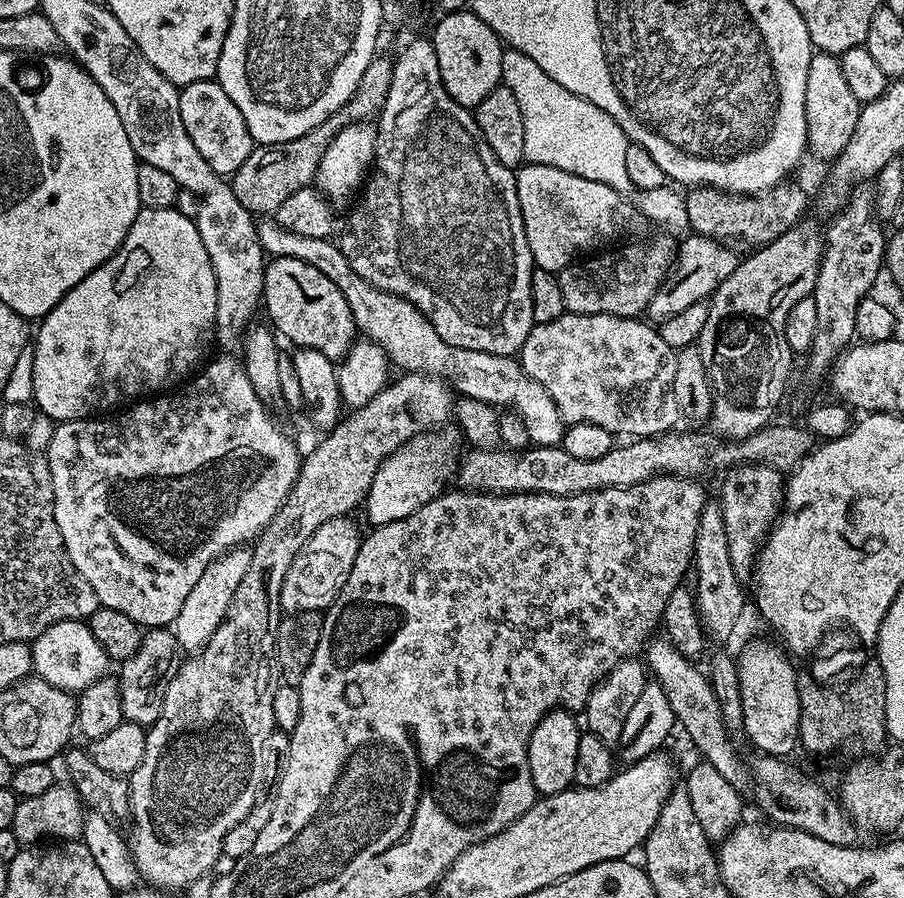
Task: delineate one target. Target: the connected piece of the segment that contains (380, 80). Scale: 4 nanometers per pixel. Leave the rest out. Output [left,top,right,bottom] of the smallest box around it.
[230,54,392,217]

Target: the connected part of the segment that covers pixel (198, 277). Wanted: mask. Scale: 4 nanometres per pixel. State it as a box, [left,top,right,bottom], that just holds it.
[32,206,217,422]

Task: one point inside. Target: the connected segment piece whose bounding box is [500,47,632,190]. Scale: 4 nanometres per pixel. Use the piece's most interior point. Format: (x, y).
(561, 129)

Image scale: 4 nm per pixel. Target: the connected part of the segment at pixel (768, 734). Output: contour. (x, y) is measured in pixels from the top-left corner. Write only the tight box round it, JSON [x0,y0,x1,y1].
[737,644,802,758]

